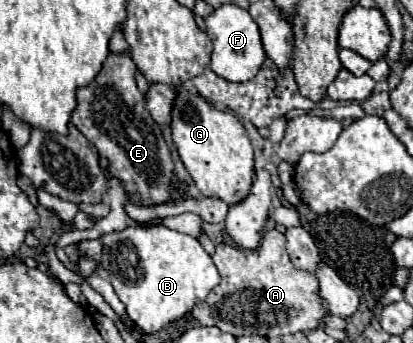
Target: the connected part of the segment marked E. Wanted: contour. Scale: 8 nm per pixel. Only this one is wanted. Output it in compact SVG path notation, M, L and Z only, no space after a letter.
M111 52L95 80L77 92L77 110L71 124L77 126L111 164L107 176L117 176L133 204L161 204L169 200L173 162L161 128L145 110L145 98L135 82L137 66L129 52Z

